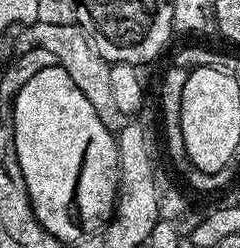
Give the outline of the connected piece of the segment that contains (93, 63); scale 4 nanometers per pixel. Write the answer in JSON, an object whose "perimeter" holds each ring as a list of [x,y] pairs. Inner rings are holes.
{"perimeter":[[[34,20],[33,23],[24,25],[16,34],[25,44],[38,44],[39,50],[48,50],[50,54],[55,54],[57,63],[67,74],[71,74],[71,82],[83,90],[87,97],[87,102],[95,106],[95,114],[99,117],[99,122],[107,126],[107,130],[114,134],[121,131],[123,125],[127,122],[127,117],[119,110],[114,96],[111,94],[111,70],[109,61],[103,59],[99,50],[89,40],[89,35],[81,29],[81,25],[68,24],[67,26],[54,26],[47,22]]]}

